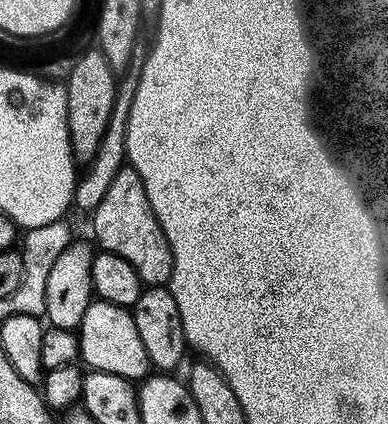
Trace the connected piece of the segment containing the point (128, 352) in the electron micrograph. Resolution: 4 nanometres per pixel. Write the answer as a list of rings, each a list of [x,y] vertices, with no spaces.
[[[100,300],[90,302],[87,312],[82,316],[79,339],[79,358],[89,370],[102,370],[130,380],[144,379],[150,373],[151,363],[147,348],[143,348],[143,340],[139,340],[132,313],[124,306]]]

